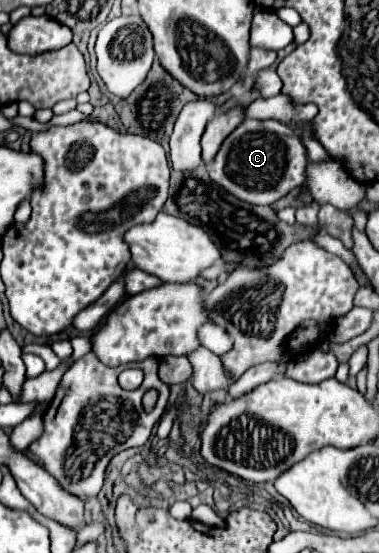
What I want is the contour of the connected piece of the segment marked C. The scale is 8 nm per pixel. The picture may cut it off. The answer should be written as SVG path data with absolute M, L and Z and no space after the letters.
M264 122L264 130L234 130L210 166L210 180L248 204L272 204L304 184L306 148L296 132L280 122Z

